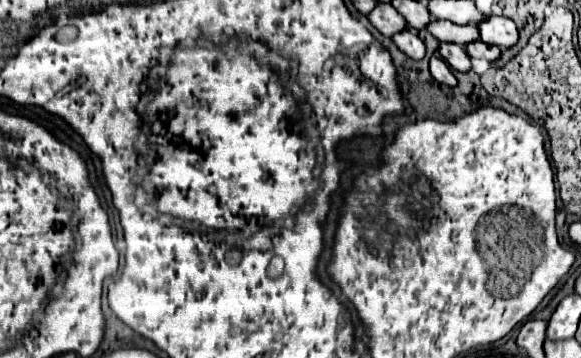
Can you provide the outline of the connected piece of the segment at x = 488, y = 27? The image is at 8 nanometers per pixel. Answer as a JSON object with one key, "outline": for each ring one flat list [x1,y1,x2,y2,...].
{"outline":[[491,16,489,20,479,24,479,38,485,44,495,44,499,48,511,48,517,42,519,34,517,34,517,26,513,20]]}

